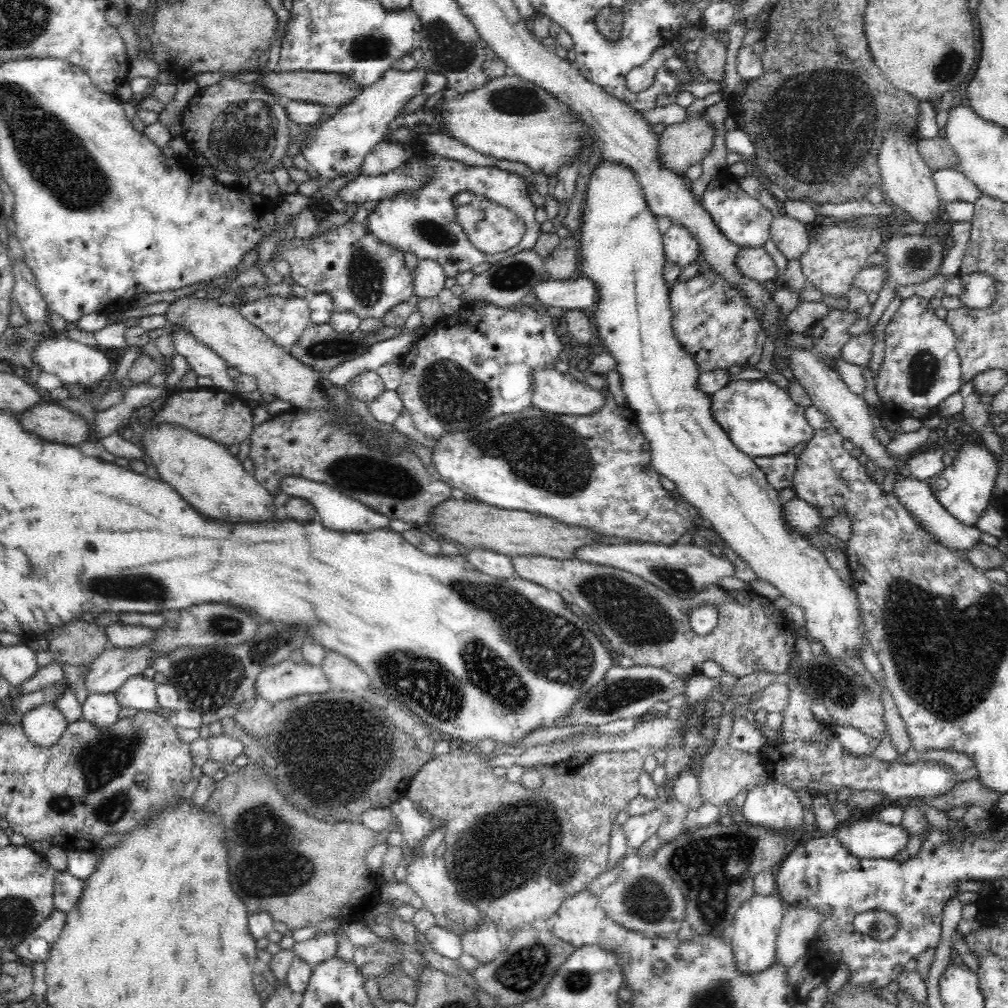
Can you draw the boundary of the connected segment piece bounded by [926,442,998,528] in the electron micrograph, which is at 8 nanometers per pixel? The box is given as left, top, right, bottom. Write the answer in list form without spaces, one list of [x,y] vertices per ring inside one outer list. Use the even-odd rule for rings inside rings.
[[[968,442],[950,466],[945,466],[941,472],[930,476],[926,481],[930,485],[930,490],[933,490],[934,497],[950,515],[954,515],[954,518],[965,526],[976,528],[980,515],[988,506],[996,476],[998,476],[998,464],[994,456],[986,450],[986,446],[982,442]]]

